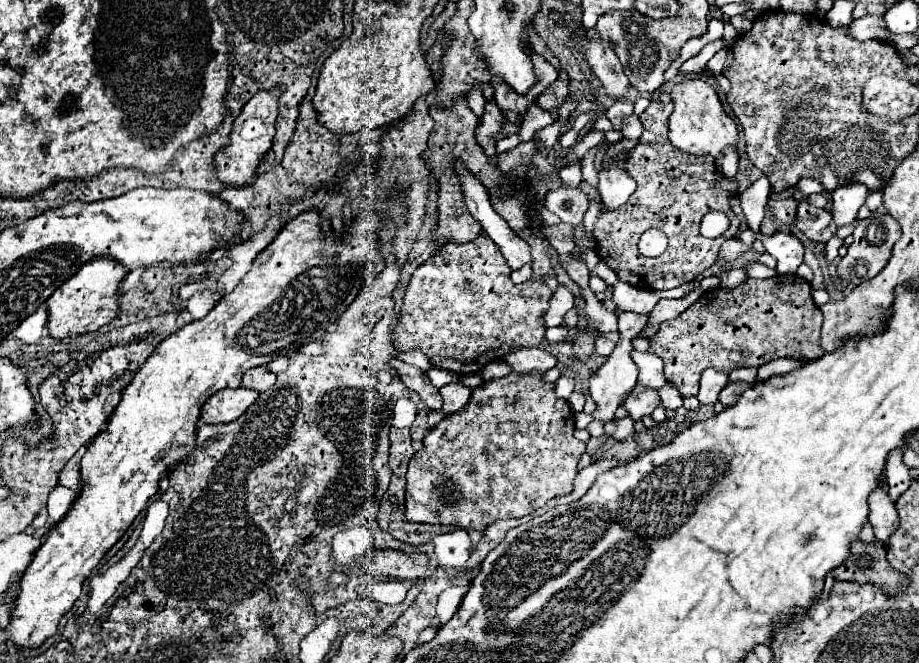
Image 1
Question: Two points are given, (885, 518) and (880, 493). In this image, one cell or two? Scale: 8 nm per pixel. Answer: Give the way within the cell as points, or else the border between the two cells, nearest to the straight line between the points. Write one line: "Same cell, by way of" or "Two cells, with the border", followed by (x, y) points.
Same cell, by way of (879, 508)

